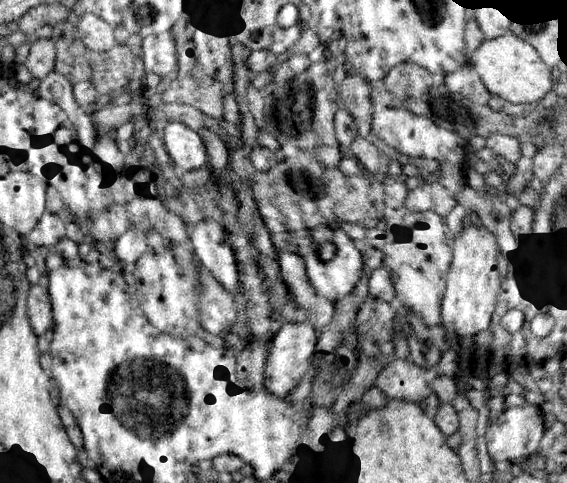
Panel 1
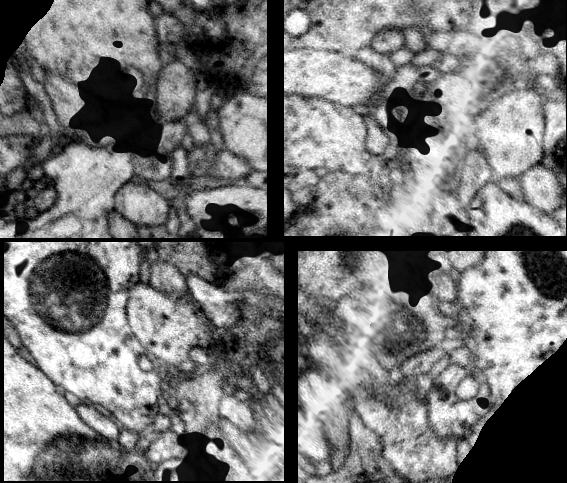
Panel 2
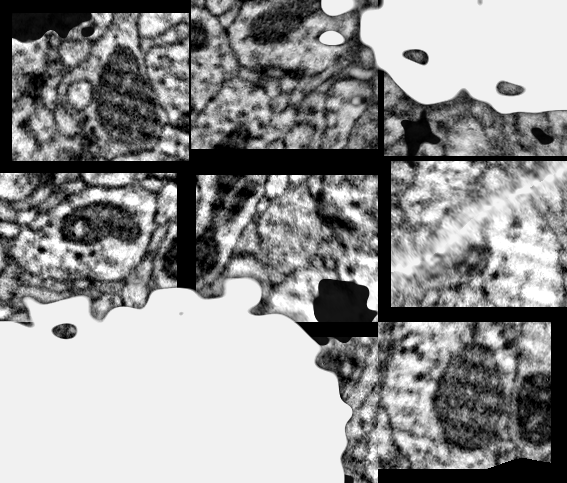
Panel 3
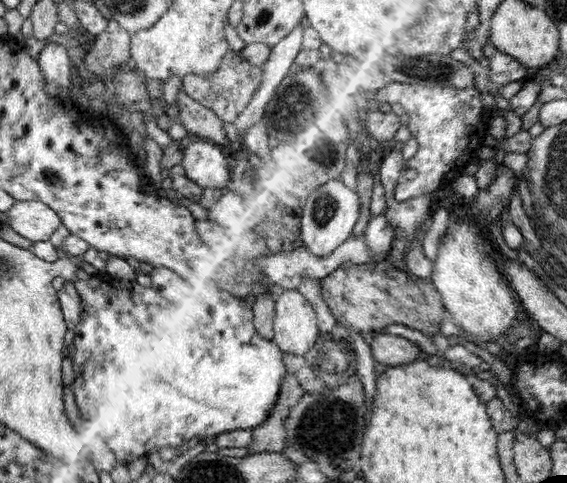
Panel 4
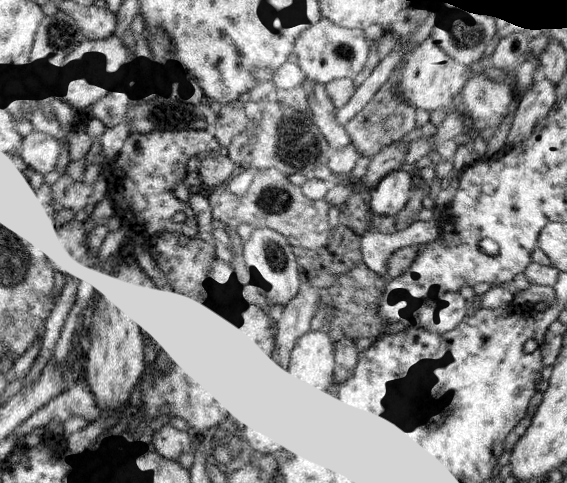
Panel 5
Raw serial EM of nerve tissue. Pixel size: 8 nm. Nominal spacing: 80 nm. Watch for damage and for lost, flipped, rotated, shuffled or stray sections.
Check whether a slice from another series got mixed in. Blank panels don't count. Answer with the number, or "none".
3

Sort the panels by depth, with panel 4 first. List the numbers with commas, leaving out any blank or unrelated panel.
4, 5, 1, 2

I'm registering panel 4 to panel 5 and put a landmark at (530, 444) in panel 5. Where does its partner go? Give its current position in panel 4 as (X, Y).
(61, 432)

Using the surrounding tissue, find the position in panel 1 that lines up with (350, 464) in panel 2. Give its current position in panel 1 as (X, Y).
(179, 99)

